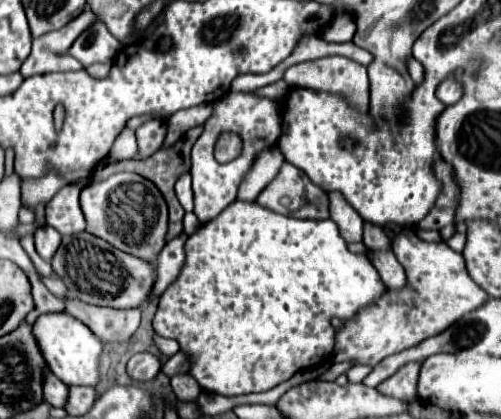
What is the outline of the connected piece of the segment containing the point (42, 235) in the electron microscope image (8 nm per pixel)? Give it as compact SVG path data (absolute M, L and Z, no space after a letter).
M40 227L34 233L34 241L36 241L36 251L44 261L50 261L60 245L60 233L54 227Z

